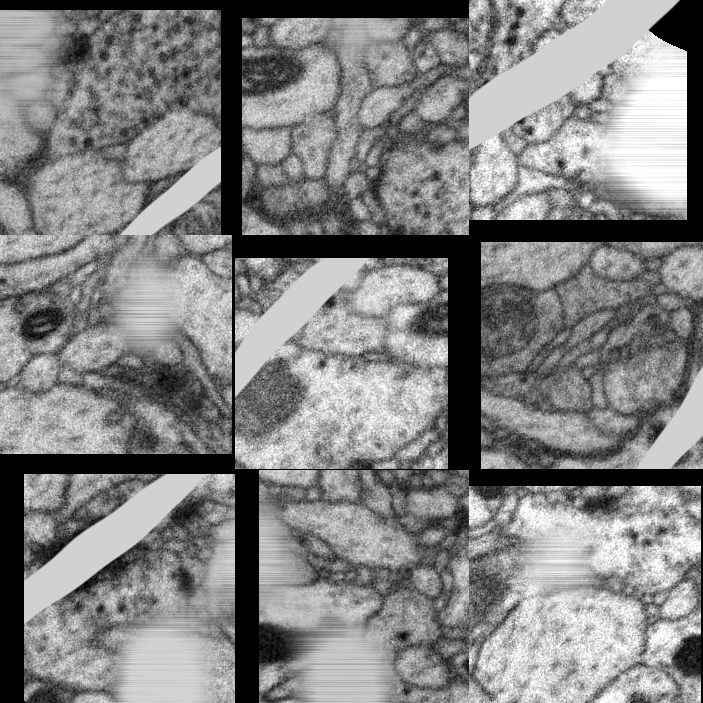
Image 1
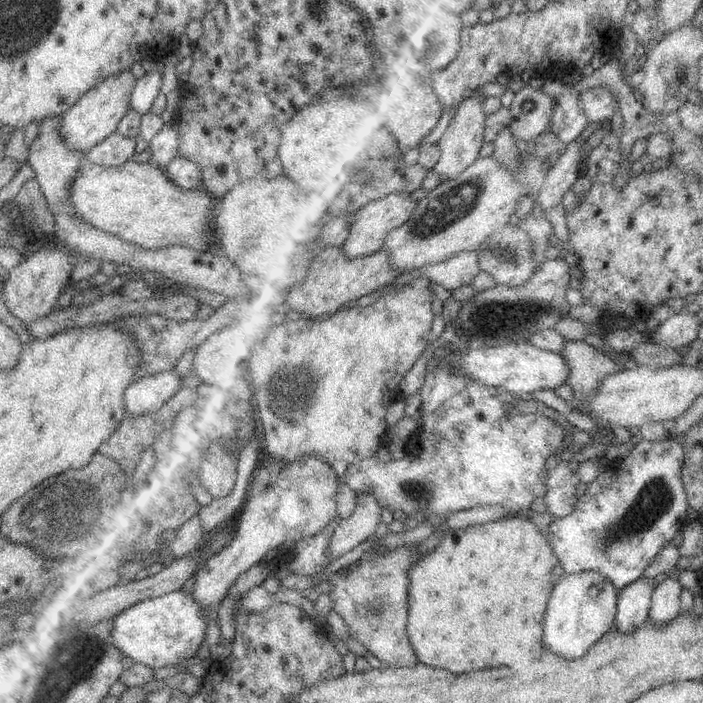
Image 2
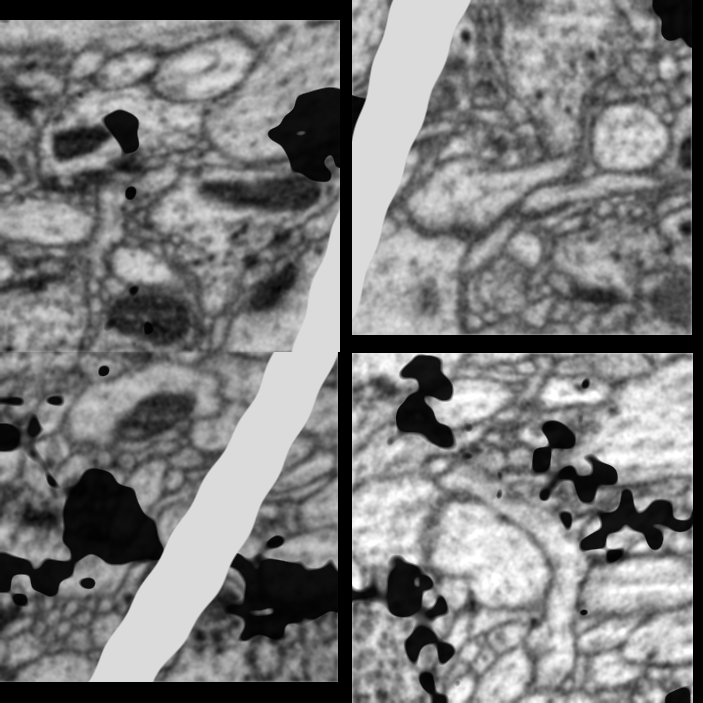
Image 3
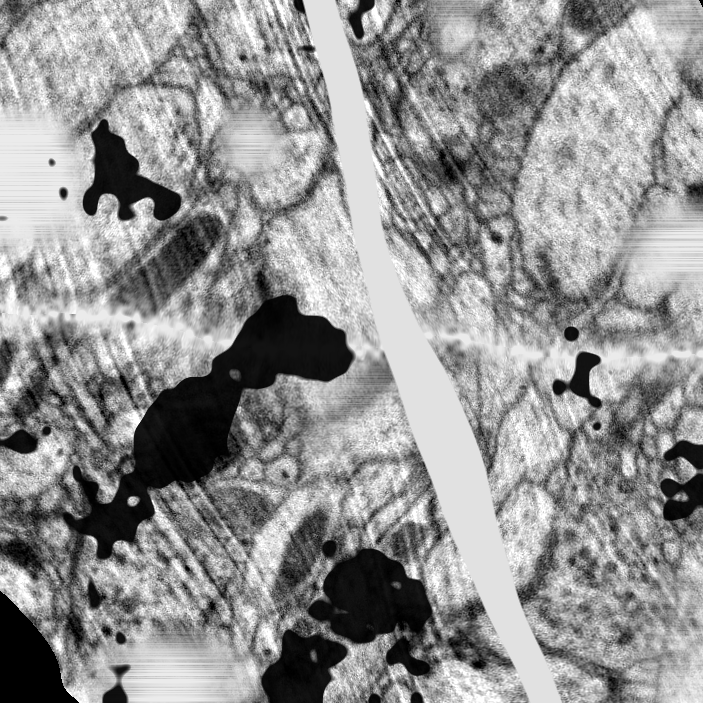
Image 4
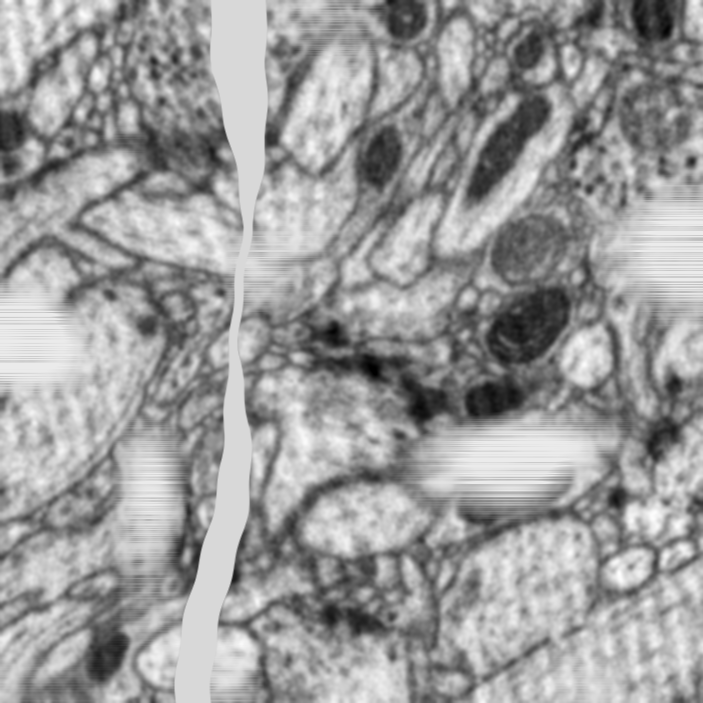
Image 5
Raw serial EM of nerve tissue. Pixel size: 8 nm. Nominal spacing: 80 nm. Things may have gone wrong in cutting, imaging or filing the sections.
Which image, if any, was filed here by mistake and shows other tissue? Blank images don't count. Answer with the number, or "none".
none

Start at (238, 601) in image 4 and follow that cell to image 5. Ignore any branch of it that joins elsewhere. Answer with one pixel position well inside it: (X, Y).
(596, 71)

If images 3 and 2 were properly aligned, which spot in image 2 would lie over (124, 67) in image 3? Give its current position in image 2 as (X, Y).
(642, 598)

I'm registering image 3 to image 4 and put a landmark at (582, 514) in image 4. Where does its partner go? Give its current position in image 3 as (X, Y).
(374, 633)

